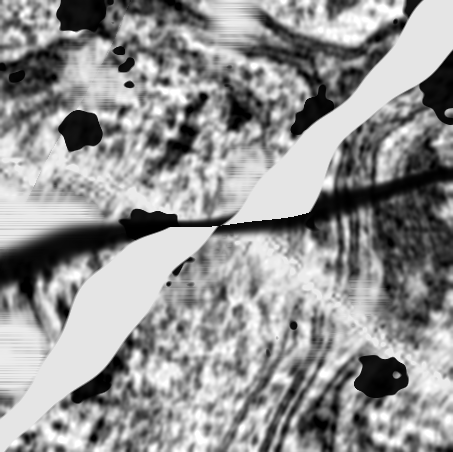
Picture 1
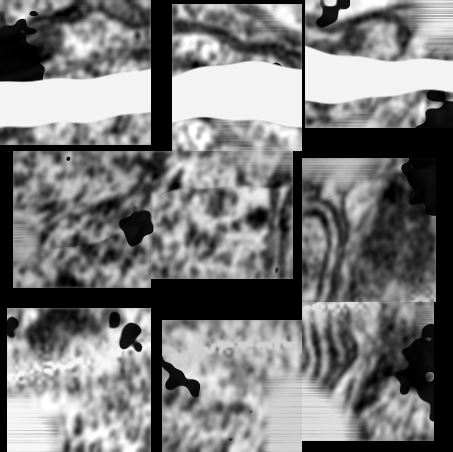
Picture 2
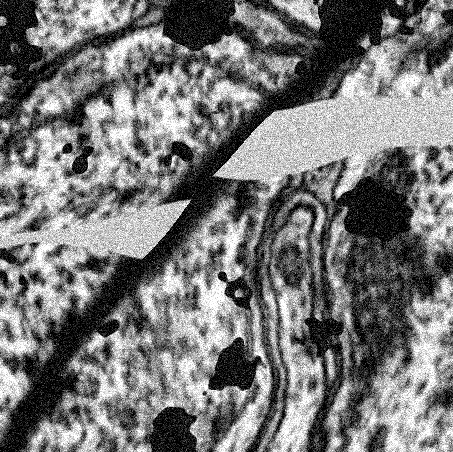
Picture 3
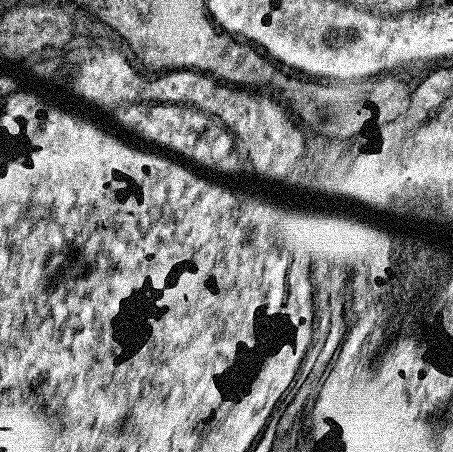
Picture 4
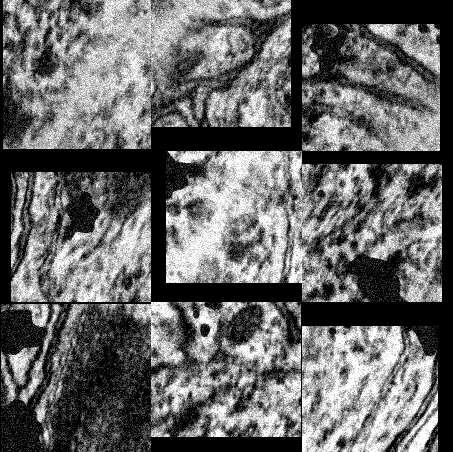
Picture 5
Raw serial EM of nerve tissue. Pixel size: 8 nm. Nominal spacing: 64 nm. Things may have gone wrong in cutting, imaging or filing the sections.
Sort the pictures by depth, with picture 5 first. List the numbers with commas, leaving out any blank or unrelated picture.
5, 4, 2, 1, 3

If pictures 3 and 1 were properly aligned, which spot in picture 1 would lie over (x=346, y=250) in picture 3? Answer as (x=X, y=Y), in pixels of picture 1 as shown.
(x=374, y=225)

